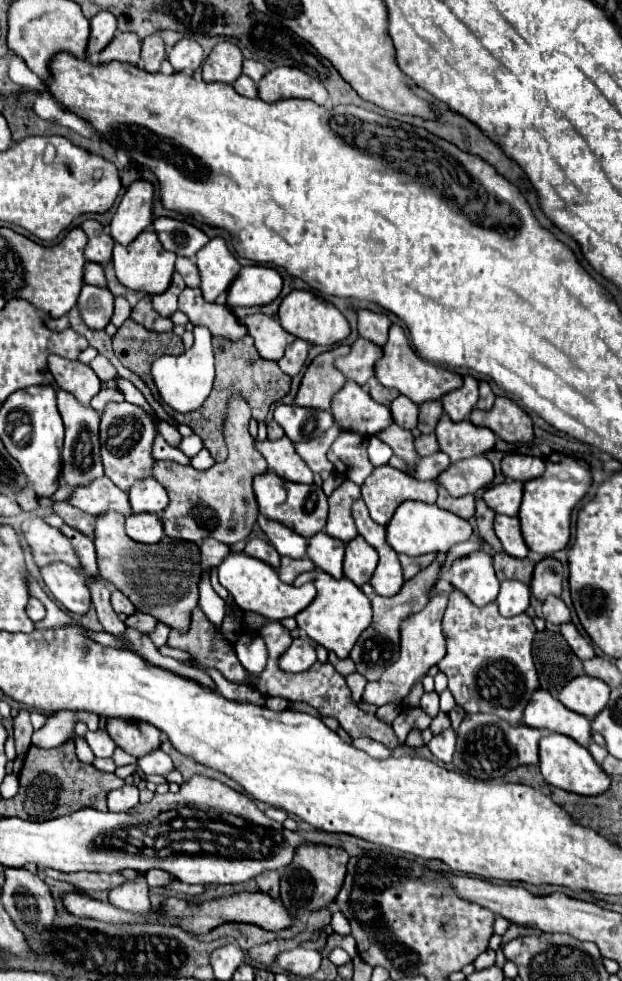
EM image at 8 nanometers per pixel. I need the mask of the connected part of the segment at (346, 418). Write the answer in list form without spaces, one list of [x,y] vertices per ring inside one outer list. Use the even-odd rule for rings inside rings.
[[[348,380],[342,390],[334,394],[332,414],[336,424],[340,424],[344,430],[352,430],[364,436],[378,434],[392,424],[388,406],[372,400],[370,394],[352,380]]]

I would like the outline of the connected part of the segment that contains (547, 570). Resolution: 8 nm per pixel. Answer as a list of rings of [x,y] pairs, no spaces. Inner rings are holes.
[[[542,558],[534,566],[530,590],[538,600],[562,594],[562,578],[564,578],[564,568],[562,562],[556,558]]]

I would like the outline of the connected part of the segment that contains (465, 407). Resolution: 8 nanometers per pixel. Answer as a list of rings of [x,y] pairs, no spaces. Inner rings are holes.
[[[464,376],[464,386],[452,390],[442,398],[444,412],[454,420],[466,420],[478,402],[478,380],[474,376]]]

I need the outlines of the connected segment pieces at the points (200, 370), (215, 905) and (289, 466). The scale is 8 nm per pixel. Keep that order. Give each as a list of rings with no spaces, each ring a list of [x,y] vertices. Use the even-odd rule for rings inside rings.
[[[196,326],[193,329],[194,343],[182,356],[162,356],[152,364],[152,378],[166,404],[176,412],[194,412],[202,406],[212,390],[215,378],[212,335],[207,328]]]
[[[242,892],[242,894],[236,894],[236,896],[226,896],[226,898],[218,898],[218,900],[212,900],[212,902],[202,902],[202,904],[192,904],[192,902],[186,902],[186,900],[180,900],[176,896],[168,896],[164,900],[164,908],[168,910],[170,916],[176,916],[176,918],[182,918],[182,928],[184,930],[192,930],[192,932],[208,932],[212,930],[214,926],[218,924],[224,924],[224,922],[250,922],[250,924],[256,924],[256,926],[262,926],[264,930],[282,930],[286,926],[290,926],[292,918],[290,914],[286,912],[286,908],[272,900],[268,894],[264,892],[254,892],[254,894],[248,894],[248,892]]]
[[[286,436],[276,442],[270,442],[270,440],[256,442],[256,448],[266,458],[268,470],[274,470],[280,478],[286,478],[292,482],[304,482],[304,484],[314,482],[312,470],[308,468],[308,464],[302,462],[302,458],[294,450],[294,442],[288,440]]]

